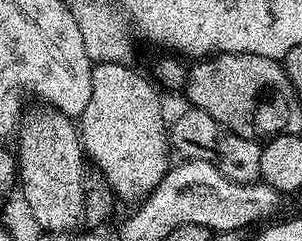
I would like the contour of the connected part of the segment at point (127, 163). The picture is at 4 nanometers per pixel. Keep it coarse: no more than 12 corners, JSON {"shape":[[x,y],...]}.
{"shape":[[116,59],[93,64],[78,128],[119,200],[170,168],[157,86]]}

